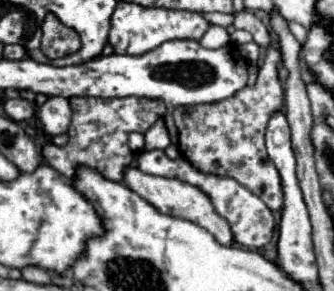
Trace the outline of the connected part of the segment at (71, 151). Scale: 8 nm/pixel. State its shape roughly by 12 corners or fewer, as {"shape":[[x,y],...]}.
{"shape":[[72,97],[66,147],[44,157],[112,181],[132,165],[128,135],[164,117],[162,101]]}

